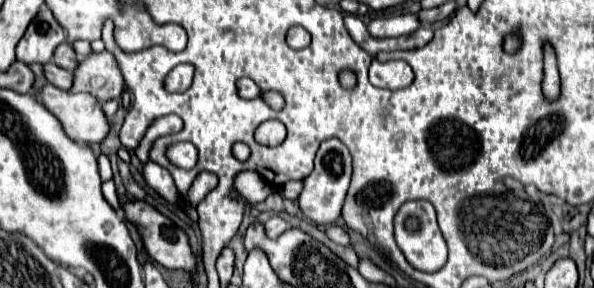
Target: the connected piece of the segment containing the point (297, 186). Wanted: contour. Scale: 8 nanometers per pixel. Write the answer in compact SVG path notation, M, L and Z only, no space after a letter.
M290 181L279 188L280 192L287 192L287 199L295 200L303 189L303 181Z

